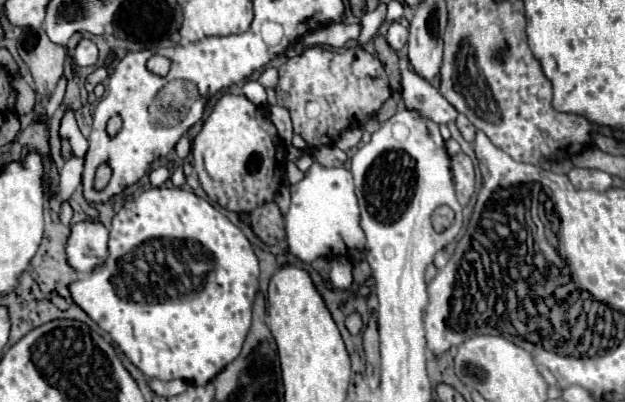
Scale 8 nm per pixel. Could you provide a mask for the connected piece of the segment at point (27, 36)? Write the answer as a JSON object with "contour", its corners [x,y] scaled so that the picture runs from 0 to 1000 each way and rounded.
{"contour":[[[38,72],[29,97],[29,132],[48,167],[64,241],[77,241],[102,182],[106,122],[77,97],[70,72]]]}

